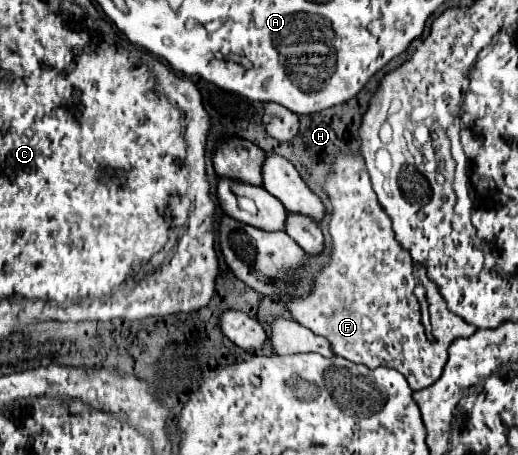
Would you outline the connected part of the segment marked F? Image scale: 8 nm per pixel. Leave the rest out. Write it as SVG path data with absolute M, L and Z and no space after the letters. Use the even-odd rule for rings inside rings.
M338 151L336 159L332 161L332 173L328 177L330 179L326 181L324 191L332 203L332 217L328 223L332 235L331 260L314 275L312 291L300 297L290 297L286 309L300 325L308 327L316 335L326 337L332 345L334 355L342 355L344 359L352 363L362 363L370 369L392 367L406 377L412 391L424 389L442 375L442 367L446 365L448 359L448 345L456 337L470 337L476 329L474 325L468 325L466 321L462 321L462 317L458 317L446 307L446 301L442 299L438 287L434 285L434 281L428 279L426 269L410 261L410 253L394 239L392 219L376 199L362 155ZM418 283L426 287L426 297L430 307L428 331L422 323L420 303L414 295L414 287Z

